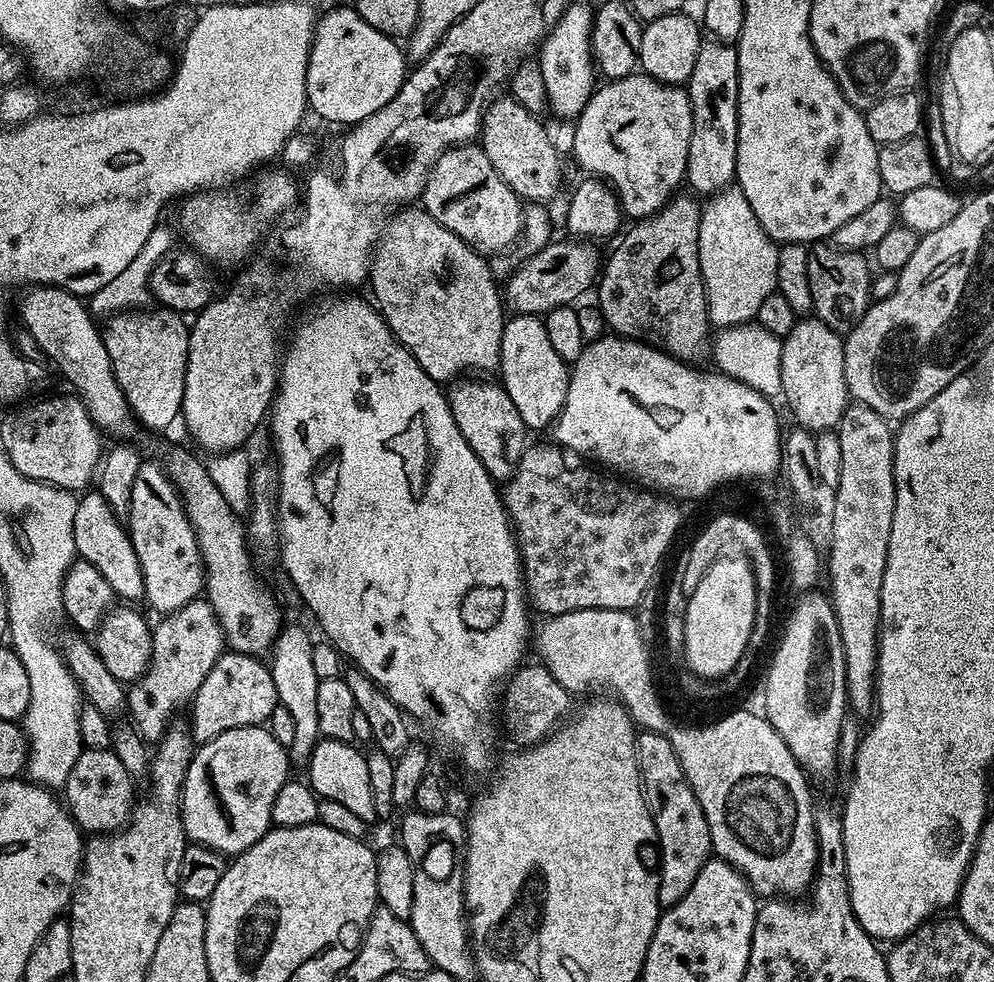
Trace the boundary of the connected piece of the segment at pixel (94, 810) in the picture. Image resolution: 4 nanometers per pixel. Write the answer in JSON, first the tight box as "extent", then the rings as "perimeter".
{"extent":[63,748,134,834],"perimeter":[[[85,748],[80,753],[78,762],[74,762],[74,770],[70,770],[70,778],[64,783],[63,795],[68,795],[66,799],[67,807],[70,809],[75,821],[81,829],[88,834],[111,834],[123,829],[129,823],[134,811],[134,799],[132,800],[133,777],[126,772],[125,766],[118,760],[111,748]]]}

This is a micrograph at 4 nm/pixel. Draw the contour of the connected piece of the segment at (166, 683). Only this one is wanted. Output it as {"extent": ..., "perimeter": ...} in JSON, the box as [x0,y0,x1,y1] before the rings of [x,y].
{"extent":[126,599,226,742],"perimeter":[[[194,599],[161,620],[164,621],[152,628],[152,660],[148,669],[126,692],[127,715],[132,715],[135,733],[145,742],[158,742],[164,736],[173,723],[172,715],[183,704],[191,705],[206,674],[226,650],[224,632],[207,599]]]}

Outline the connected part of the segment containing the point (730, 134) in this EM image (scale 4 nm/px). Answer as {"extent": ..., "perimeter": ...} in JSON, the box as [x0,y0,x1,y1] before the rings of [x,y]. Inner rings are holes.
{"extent":[686,38,738,198],"perimeter":[[[715,38],[701,43],[686,91],[692,103],[692,133],[686,184],[693,193],[708,198],[733,183],[738,146],[738,58],[735,47]]]}

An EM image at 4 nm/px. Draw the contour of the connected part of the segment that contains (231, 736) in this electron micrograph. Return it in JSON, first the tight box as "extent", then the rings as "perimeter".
{"extent":[181,726,292,856],"perimeter":[[[266,726],[235,727],[199,745],[193,753],[181,792],[181,816],[185,835],[197,844],[224,856],[237,856],[267,833],[272,826],[274,797],[289,779],[292,770],[287,747]]]}

